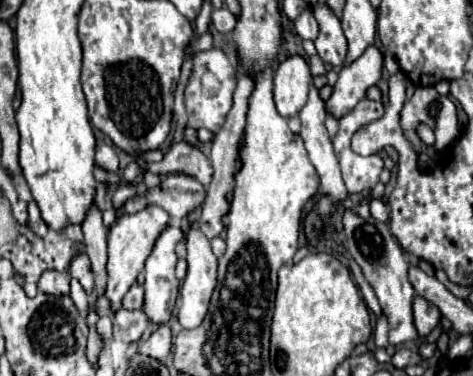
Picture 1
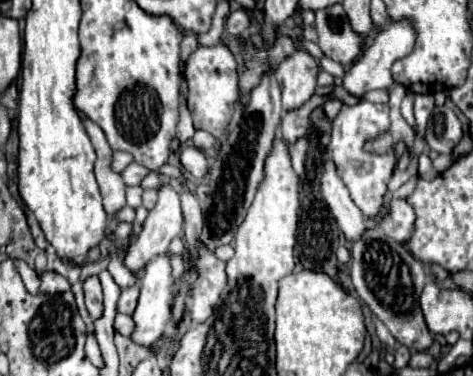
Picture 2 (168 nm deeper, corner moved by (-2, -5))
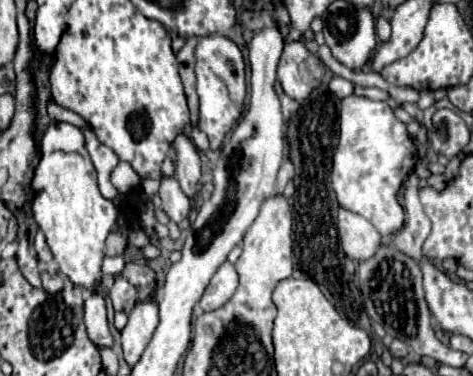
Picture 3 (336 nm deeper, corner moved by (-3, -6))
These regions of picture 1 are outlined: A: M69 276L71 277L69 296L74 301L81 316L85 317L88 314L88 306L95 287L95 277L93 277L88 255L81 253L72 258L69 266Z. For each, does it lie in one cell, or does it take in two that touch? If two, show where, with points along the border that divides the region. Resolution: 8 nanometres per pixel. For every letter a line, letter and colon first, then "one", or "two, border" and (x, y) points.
A: two, border (71, 277), (75, 277), (79, 281), (79, 284), (90, 297)

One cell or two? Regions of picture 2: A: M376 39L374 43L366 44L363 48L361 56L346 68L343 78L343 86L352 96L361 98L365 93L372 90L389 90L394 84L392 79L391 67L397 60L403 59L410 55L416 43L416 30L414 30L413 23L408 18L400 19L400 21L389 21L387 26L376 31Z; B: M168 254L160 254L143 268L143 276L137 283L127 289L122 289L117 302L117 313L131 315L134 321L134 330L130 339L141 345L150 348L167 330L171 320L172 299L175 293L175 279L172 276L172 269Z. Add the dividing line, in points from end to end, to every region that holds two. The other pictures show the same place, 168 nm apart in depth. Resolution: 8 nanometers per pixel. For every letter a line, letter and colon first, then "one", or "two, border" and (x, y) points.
A: one
B: two, border (138, 281), (137, 303), (131, 316)

